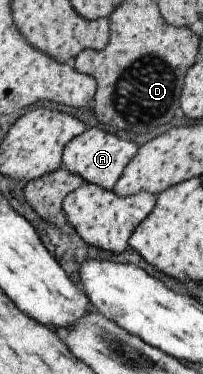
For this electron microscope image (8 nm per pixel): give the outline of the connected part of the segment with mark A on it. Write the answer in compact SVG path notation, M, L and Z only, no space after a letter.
M90 128L71 138L64 145L61 152L61 166L70 174L81 177L84 183L90 183L104 190L112 191L114 183L120 178L124 167L132 160L136 151L137 148L131 141L96 128Z

